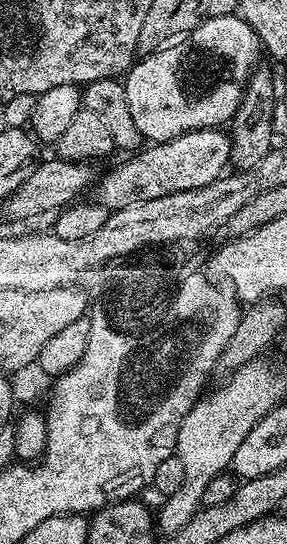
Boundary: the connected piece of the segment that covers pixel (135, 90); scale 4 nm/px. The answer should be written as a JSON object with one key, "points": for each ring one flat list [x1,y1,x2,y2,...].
{"points":[[237,16,206,17,184,37,163,49,144,54,129,66,123,77,127,107,131,107,131,119,135,119,135,127,139,127,146,142,170,141,196,129,212,129,232,121,254,64,252,61,263,53,262,43,248,20,244,16]]}

